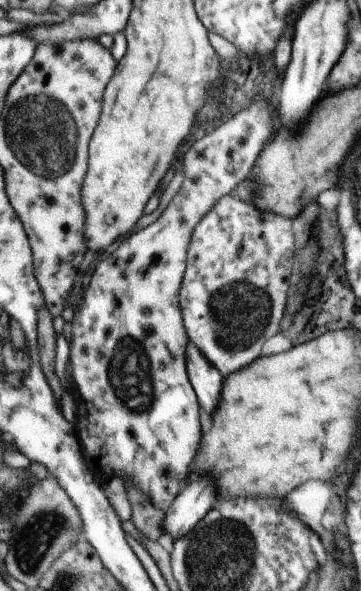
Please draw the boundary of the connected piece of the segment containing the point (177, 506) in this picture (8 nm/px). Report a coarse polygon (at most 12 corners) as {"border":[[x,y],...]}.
{"border":[[189,476],[164,512],[164,532],[174,542],[213,508],[215,488]]}

